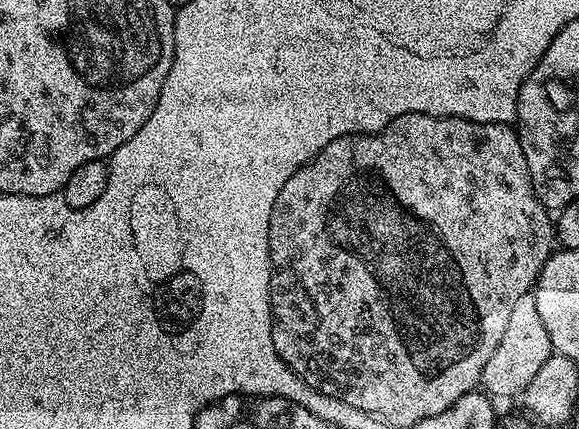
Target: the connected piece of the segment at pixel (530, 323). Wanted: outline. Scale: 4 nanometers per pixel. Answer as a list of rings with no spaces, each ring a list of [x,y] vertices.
[[[532,294],[519,297],[515,310],[507,320],[507,330],[503,333],[503,341],[499,341],[499,349],[495,349],[495,353],[491,353],[491,361],[483,365],[480,386],[484,394],[498,400],[509,399],[512,395],[513,398],[520,396],[521,392],[527,389],[527,385],[531,385],[535,373],[539,373],[543,361],[547,361],[547,357],[552,354],[554,349],[551,337],[547,337],[547,328],[539,318],[539,309],[535,309]]]

